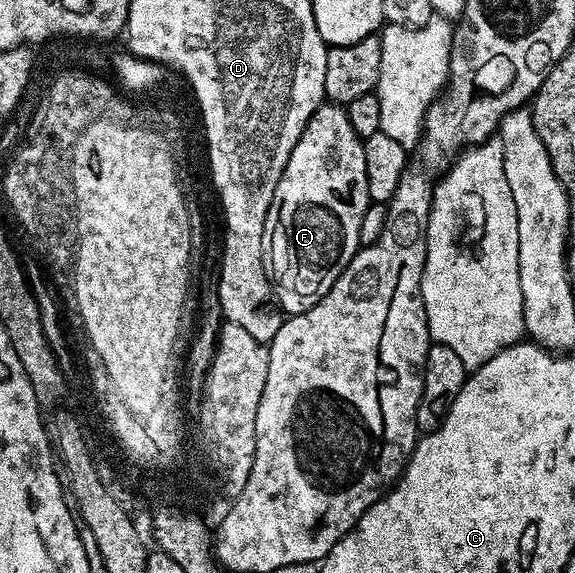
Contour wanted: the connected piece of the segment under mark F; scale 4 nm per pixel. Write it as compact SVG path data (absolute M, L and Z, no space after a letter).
M323 102L320 107L312 114L310 121L306 123L306 129L300 134L296 146L292 146L292 154L280 174L280 182L276 182L276 190L272 194L272 202L268 206L268 218L264 222L264 234L262 235L262 258L266 262L266 277L270 280L272 296L280 305L283 313L295 316L301 312L308 311L312 306L332 290L336 278L348 266L348 262L356 255L360 247L358 239L360 238L360 222L366 213L366 207L372 203L368 194L368 178L364 174L364 141L352 130L352 122L348 122L348 114L345 107L339 106L333 102Z

